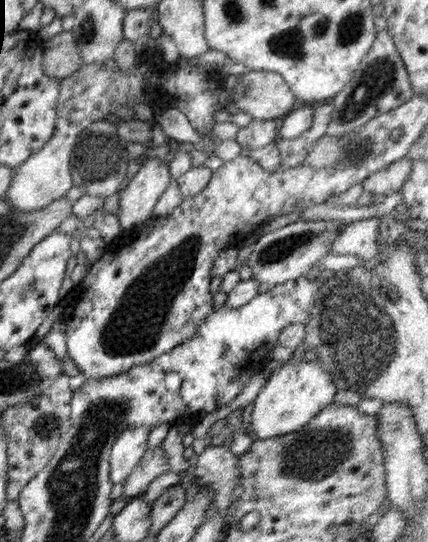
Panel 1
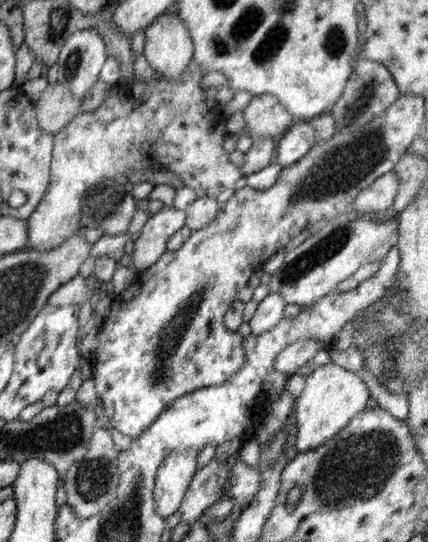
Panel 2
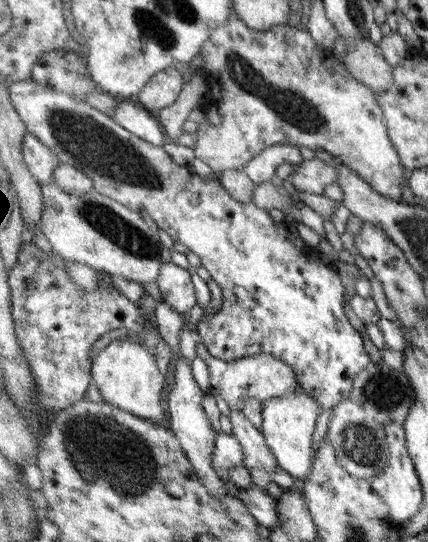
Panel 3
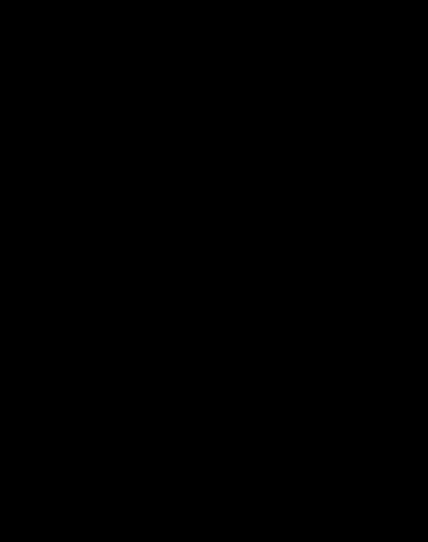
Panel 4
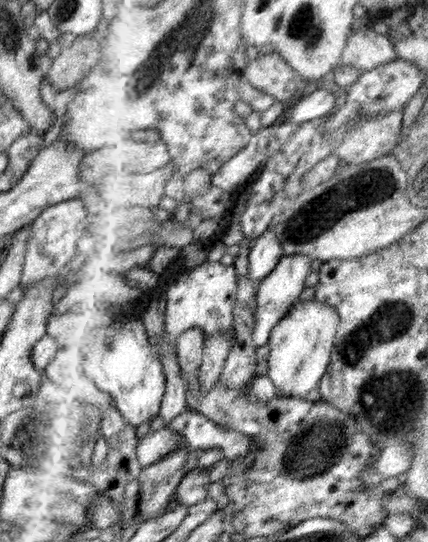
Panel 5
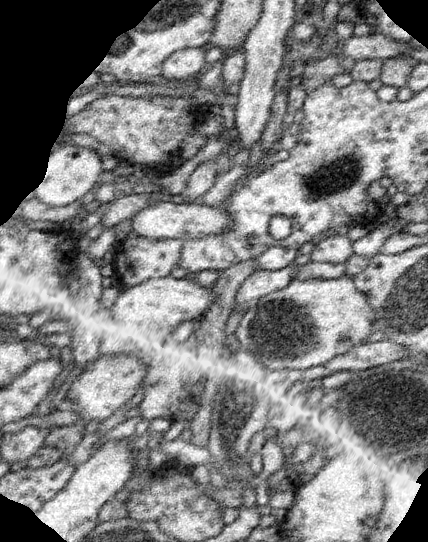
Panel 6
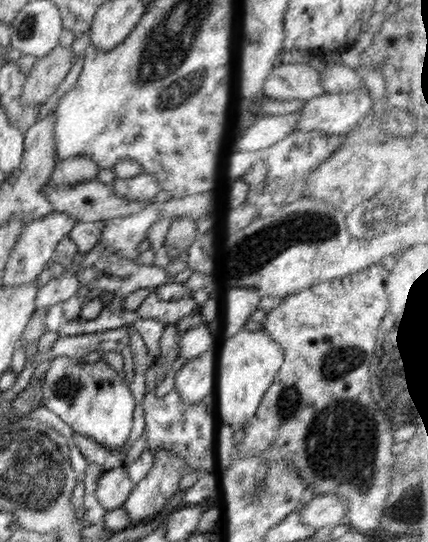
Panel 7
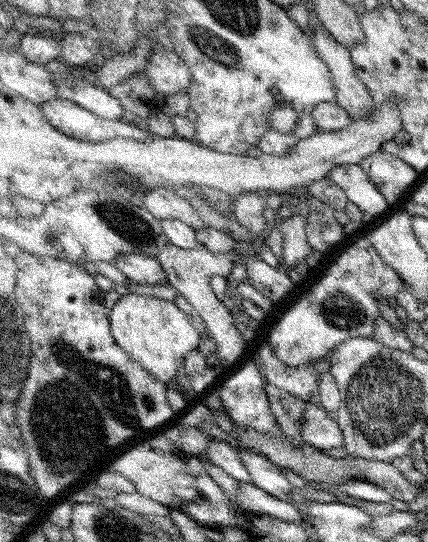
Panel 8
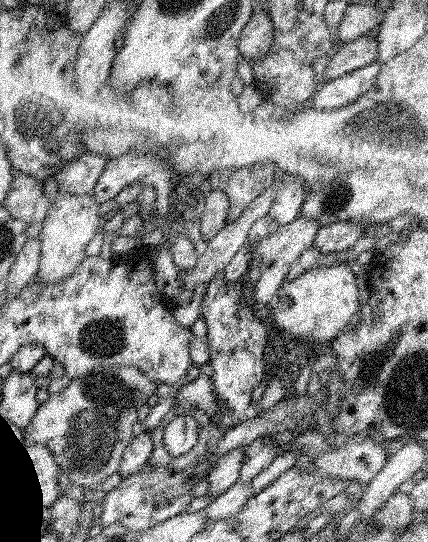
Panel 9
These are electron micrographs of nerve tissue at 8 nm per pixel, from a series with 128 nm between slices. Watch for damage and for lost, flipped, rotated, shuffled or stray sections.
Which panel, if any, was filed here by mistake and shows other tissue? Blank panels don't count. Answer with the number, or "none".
6

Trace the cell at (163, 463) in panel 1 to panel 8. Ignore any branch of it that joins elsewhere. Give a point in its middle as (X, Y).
(188, 271)

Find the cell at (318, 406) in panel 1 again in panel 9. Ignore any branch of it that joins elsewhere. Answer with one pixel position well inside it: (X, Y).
(318, 306)

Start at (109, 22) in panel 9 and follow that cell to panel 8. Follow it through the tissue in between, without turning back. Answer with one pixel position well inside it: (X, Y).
(349, 93)

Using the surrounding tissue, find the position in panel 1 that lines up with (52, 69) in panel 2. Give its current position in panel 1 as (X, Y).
(67, 17)

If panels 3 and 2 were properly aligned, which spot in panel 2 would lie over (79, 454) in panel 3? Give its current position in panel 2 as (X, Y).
(385, 468)

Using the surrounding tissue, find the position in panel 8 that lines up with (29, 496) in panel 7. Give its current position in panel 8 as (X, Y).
(388, 422)

